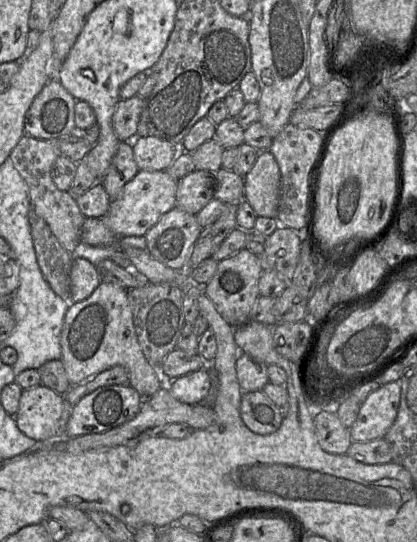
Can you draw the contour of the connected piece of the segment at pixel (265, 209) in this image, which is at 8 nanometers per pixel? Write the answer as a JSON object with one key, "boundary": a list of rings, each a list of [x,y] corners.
{"boundary":[[[260,151],[252,169],[244,176],[244,199],[257,216],[276,218],[279,211],[281,174],[274,155]]]}

